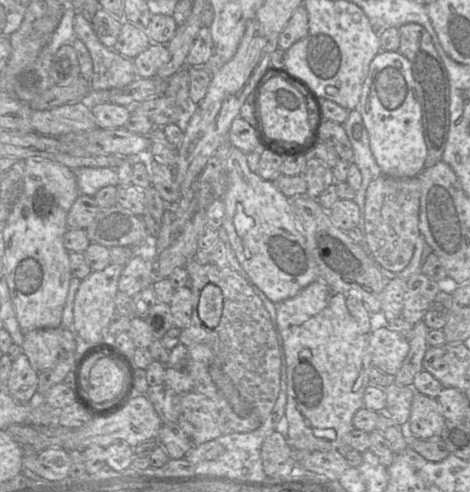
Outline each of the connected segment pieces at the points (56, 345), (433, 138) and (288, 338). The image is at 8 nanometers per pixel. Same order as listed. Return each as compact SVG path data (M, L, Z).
M61 328L35 329L24 333L22 352L38 373L59 360Z
M418 23L404 24L398 28L400 45L398 52L411 63L412 74L417 82L417 95L422 107L422 128L427 146L425 168L442 161L450 124L450 85L446 67L438 54L430 33Z
M317 280L300 290L294 297L288 298L276 304L277 327L283 341L283 350L287 366L287 403L283 421L284 434L290 447L298 450L311 451L339 451L346 446L346 435L354 428L353 416L364 407L363 396L366 387L369 385L369 369L372 365L368 335L363 334L346 305L346 295L337 292L322 280Z

